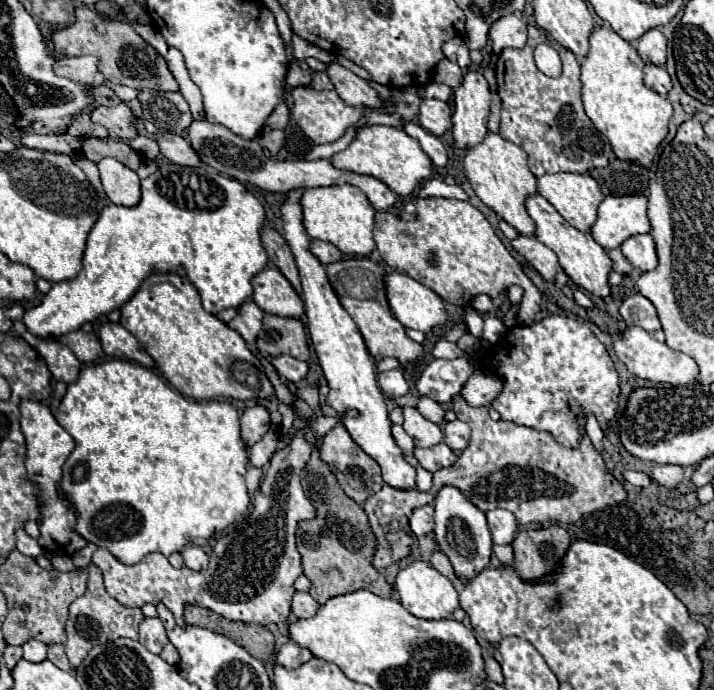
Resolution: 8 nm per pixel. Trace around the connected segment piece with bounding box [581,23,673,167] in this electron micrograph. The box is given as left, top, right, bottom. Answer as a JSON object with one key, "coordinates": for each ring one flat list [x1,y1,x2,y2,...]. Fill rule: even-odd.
{"coordinates":[[607,23,591,33,589,43,589,55,581,67,581,95,585,113,597,131,609,139,611,149,619,159,629,159,643,167,651,167,657,147,667,137,673,107,665,97,643,85,643,59,633,45,621,39]]}

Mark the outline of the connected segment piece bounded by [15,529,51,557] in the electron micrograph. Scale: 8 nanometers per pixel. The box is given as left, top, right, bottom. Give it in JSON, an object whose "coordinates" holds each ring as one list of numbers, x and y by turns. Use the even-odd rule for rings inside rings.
{"coordinates":[[17,529,17,531,15,531,15,539,17,539,17,549,19,549,23,555,27,555,27,557,37,557,37,555,45,553,45,557,51,557,51,553,47,553,45,549,41,549,39,543,25,533,25,529]]}

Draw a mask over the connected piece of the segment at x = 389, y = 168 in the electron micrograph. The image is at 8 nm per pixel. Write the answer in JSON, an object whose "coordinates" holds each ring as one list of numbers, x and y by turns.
{"coordinates":[[365,125,357,129,347,149,333,155,333,165,343,171,377,177,379,181,387,183,393,193,401,197,415,193,421,187,421,183,425,183,433,173,431,157,421,149,419,141,409,137,403,129,389,125]]}

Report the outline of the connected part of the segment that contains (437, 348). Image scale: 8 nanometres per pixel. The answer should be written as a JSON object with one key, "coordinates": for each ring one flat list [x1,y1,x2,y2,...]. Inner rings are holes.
{"coordinates":[[443,339,433,345,431,353,433,353,433,357,461,357,463,355,463,351,455,343,443,341]]}

